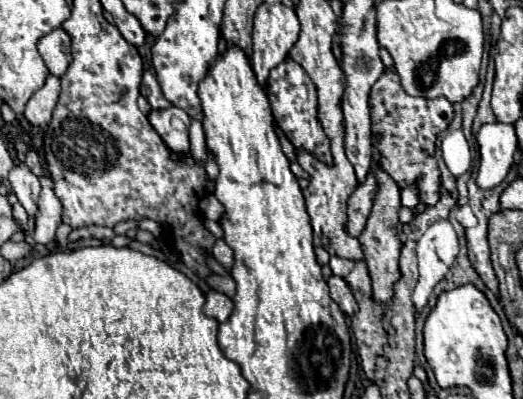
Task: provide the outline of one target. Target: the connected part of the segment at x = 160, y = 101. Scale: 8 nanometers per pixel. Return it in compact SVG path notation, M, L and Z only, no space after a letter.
M145 71L143 73L143 81L141 81L141 95L147 97L147 101L151 103L153 109L165 109L169 107L171 103L163 97L161 93L161 87L159 87L159 81L157 77L151 73L151 71Z

